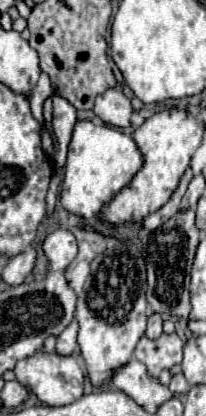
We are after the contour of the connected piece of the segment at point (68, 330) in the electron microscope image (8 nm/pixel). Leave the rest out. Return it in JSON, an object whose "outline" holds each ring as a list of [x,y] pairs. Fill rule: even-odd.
{"outline":[[[73,319],[73,321],[65,327],[65,331],[63,331],[61,335],[57,335],[57,345],[55,345],[55,353],[57,353],[57,355],[65,357],[65,355],[71,355],[71,353],[77,349],[77,329],[79,329],[79,325],[77,325],[77,321]]]}

